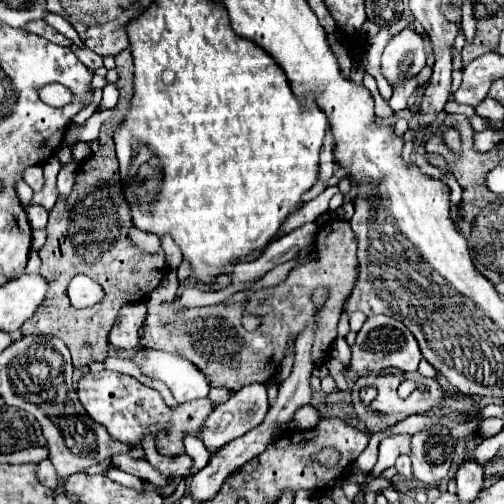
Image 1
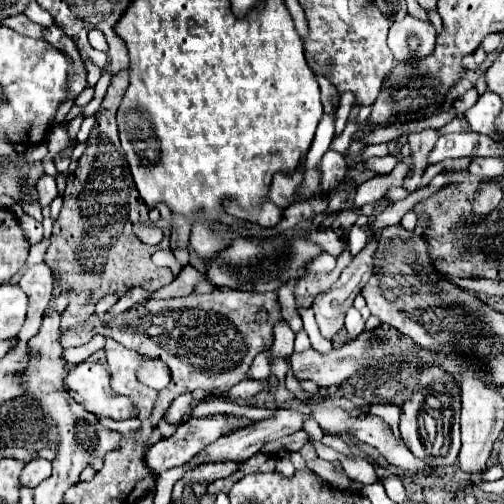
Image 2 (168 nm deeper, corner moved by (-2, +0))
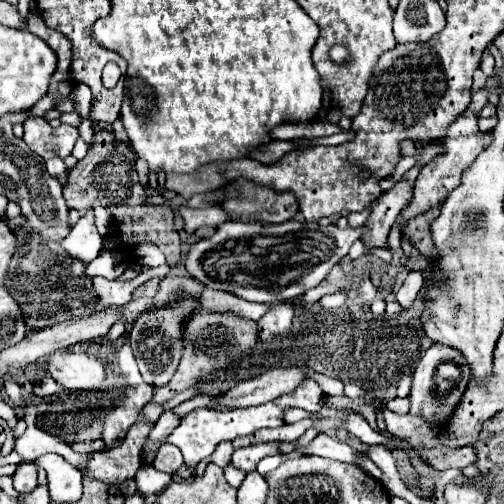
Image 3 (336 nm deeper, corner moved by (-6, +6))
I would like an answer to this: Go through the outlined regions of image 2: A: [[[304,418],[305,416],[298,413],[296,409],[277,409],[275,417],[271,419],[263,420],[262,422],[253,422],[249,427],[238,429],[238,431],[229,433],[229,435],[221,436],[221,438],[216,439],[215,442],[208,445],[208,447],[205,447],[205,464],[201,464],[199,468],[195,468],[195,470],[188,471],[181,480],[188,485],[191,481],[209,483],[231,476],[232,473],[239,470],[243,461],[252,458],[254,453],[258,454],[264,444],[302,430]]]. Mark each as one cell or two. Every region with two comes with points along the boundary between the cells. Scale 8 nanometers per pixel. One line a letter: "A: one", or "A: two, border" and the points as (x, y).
A: two, border (241, 462), (238, 459), (226, 459), (224, 461), (205, 463)

